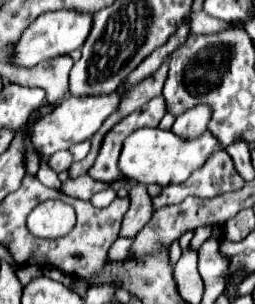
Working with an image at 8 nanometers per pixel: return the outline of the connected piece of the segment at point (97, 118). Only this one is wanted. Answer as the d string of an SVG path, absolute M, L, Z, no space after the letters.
M120 86L118 90L110 92L110 94L98 94L98 96L66 96L66 100L62 100L62 104L58 104L58 108L54 108L54 112L42 116L32 132L32 148L38 150L42 156L52 156L58 150L68 150L72 144L84 142L88 138L92 138L92 134L104 124L104 120L114 114L122 102L126 94L126 88Z

